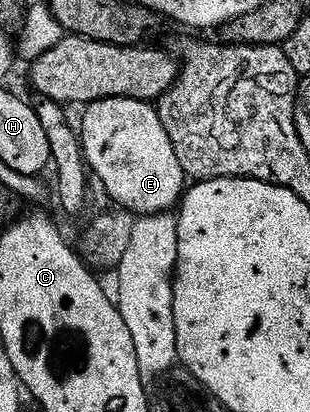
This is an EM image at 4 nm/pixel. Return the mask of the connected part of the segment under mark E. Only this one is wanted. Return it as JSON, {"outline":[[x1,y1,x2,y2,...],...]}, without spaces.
{"outline":[[106,98,90,103,84,110,83,157,90,173,99,177,104,192,116,202,114,205,135,216,174,211,185,193,185,175,158,109,132,98]]}

